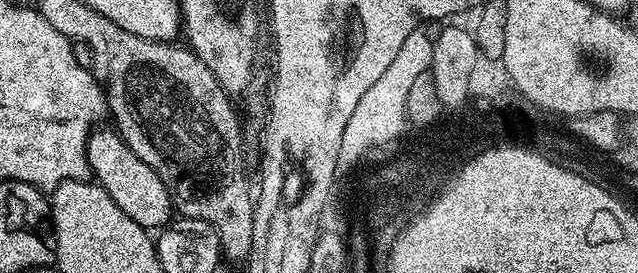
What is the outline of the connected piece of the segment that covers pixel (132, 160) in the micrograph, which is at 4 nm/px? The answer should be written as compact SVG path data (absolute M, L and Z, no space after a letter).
M104 128L93 129L92 135L88 137L88 168L91 177L99 182L100 187L106 192L110 192L110 200L114 200L114 204L118 204L118 208L122 208L122 212L126 212L126 216L130 216L130 220L134 220L145 230L156 232L167 226L174 218L172 194L158 176L158 172L154 172L154 168L150 164L146 164L146 160L139 158L115 129L100 129Z

